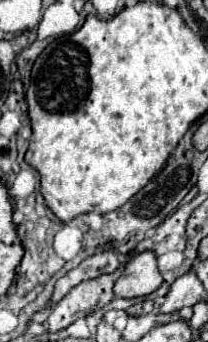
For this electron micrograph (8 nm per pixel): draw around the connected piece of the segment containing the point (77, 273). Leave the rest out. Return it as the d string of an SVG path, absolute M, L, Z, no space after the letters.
M101 252L101 254L93 254L89 258L85 258L77 268L73 268L71 272L67 272L65 276L61 276L55 284L53 296L49 300L49 308L53 308L73 286L77 286L83 280L91 280L97 278L101 274L111 274L121 266L117 254L113 252Z

